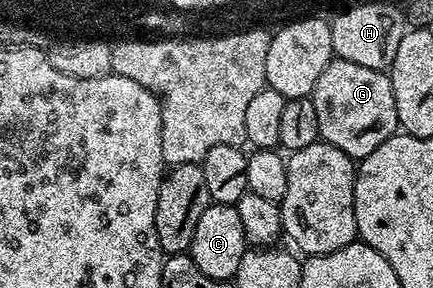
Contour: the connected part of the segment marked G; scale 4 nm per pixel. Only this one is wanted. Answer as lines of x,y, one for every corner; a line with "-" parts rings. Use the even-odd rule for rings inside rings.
333,58
320,73
312,96
316,105
316,121
320,121
320,136
355,161
372,153
398,130
396,97
392,97
392,81
386,71
364,69
356,61

